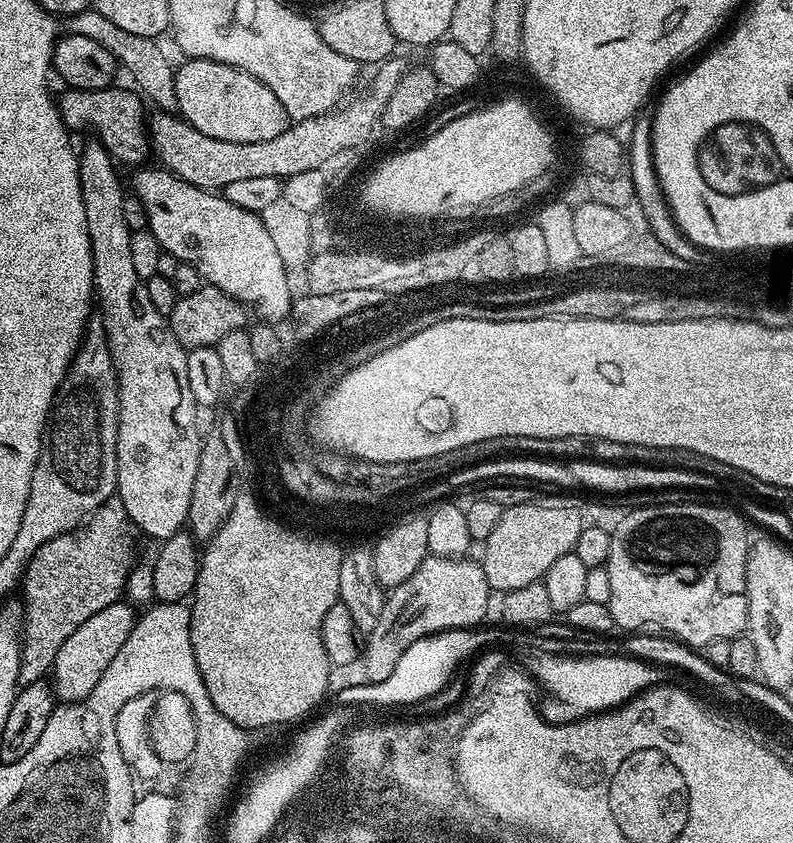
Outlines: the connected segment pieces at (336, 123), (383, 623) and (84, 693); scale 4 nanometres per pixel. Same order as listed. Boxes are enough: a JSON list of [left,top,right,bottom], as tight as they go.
[[147,58,402,190],[362,554,490,683],[50,602,138,702]]

